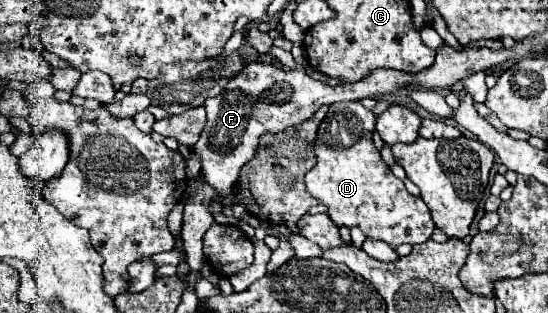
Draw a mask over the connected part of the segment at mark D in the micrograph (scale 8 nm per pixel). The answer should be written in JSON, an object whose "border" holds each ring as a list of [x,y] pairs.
{"border":[[[362,102],[332,104],[326,114],[326,120],[322,120],[320,130],[318,130],[318,138],[314,144],[314,154],[316,154],[318,162],[306,174],[306,190],[328,206],[328,214],[338,226],[342,226],[342,224],[348,228],[358,226],[366,234],[366,238],[382,240],[392,248],[396,248],[400,244],[412,244],[412,246],[422,244],[434,232],[434,224],[430,220],[430,210],[426,208],[426,204],[420,196],[412,196],[406,190],[404,182],[398,180],[390,172],[386,162],[382,160],[382,156],[376,150],[374,140],[372,140],[374,122],[376,122],[376,116],[370,110],[366,110],[362,106]]]}

